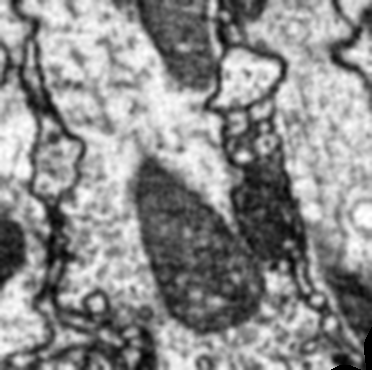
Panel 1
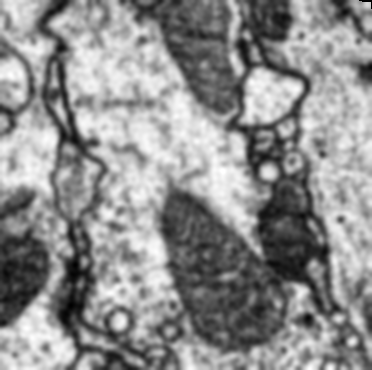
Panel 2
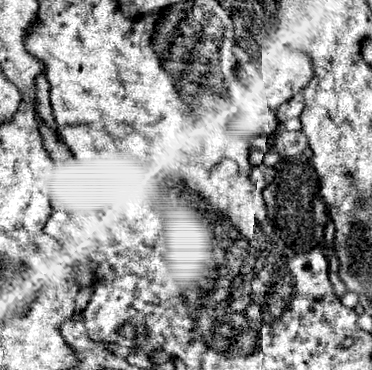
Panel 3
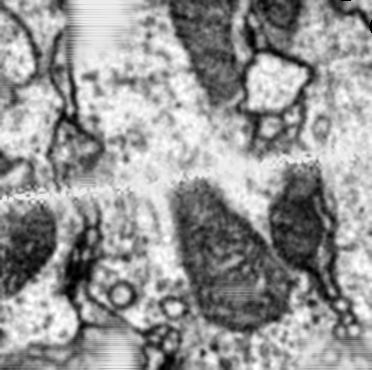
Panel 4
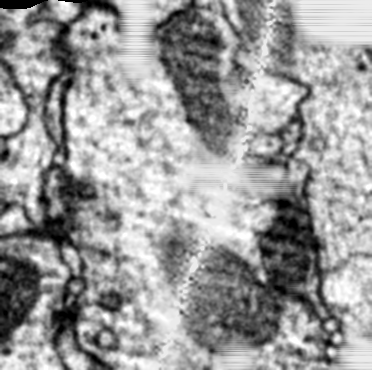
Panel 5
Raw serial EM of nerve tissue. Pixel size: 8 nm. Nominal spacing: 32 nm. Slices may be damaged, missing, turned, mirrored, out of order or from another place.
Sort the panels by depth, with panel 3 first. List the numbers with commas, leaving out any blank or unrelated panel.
3, 1, 2, 4, 5

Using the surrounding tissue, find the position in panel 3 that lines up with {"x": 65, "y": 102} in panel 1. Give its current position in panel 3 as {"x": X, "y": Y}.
{"x": 79, "y": 141}

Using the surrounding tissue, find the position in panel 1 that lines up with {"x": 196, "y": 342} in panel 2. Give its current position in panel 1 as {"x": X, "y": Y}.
{"x": 172, "y": 323}

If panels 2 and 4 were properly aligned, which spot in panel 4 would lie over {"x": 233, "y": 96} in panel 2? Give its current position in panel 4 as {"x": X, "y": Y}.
{"x": 237, "y": 81}

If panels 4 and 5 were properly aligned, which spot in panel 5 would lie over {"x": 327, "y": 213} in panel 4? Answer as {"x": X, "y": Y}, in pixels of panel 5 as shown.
{"x": 315, "y": 234}

